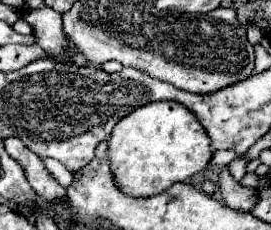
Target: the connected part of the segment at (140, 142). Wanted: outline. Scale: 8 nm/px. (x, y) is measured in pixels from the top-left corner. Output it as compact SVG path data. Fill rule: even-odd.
M158 101L148 103L130 115L126 115L118 125L112 129L112 135L108 139L108 161L110 169L114 171L114 181L122 193L130 197L152 197L162 191L166 191L170 185L180 183L194 173L200 173L208 161L212 159L210 139L204 131L204 127L198 123L198 119L180 103L174 101Z

